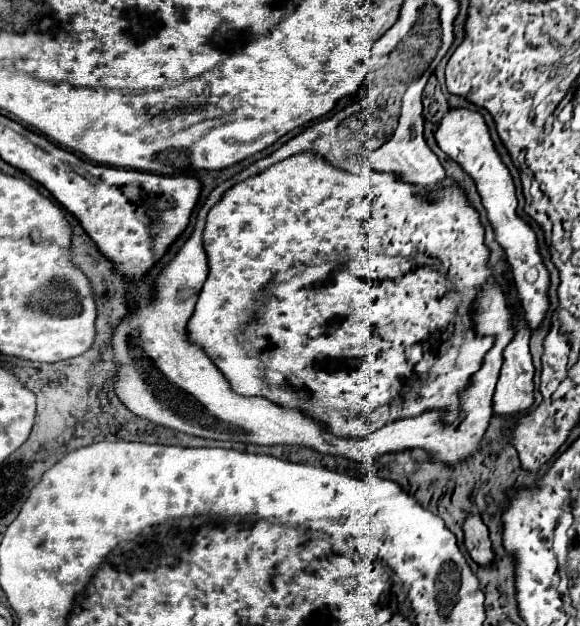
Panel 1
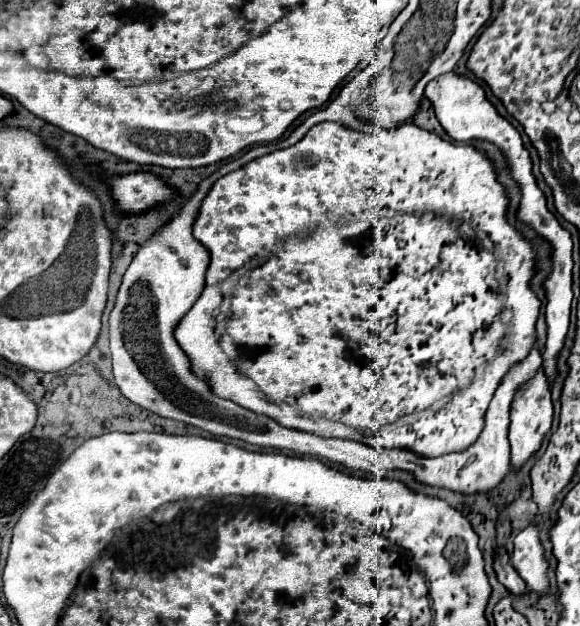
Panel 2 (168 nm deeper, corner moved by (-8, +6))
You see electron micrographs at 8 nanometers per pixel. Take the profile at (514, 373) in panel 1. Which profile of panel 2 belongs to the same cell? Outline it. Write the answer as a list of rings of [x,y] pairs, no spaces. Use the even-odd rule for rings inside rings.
[[[543,368],[537,370],[537,374],[527,380],[525,384],[519,386],[519,390],[515,392],[513,404],[511,404],[511,424],[509,424],[509,442],[511,442],[511,462],[515,468],[519,468],[529,456],[533,456],[539,446],[543,436],[549,432],[551,428],[551,420],[553,420],[553,406],[551,406],[551,388],[547,382],[547,376],[543,372]]]

